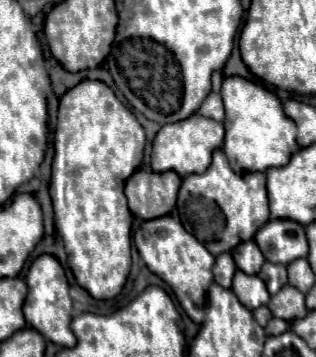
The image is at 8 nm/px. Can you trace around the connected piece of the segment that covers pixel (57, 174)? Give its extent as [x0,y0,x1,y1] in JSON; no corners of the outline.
[50,79,146,299]

